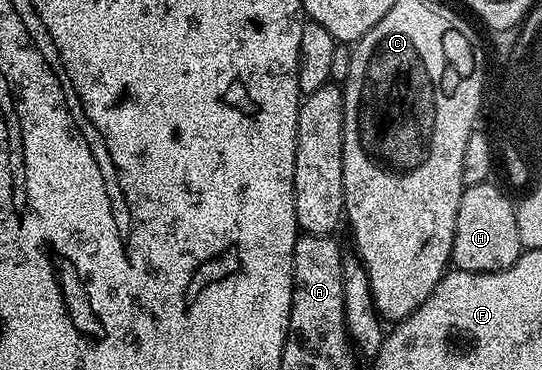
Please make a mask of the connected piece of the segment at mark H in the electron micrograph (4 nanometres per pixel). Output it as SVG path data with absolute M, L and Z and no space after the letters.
M493 183L470 185L458 203L451 264L471 273L497 273L513 265L522 252L518 239L516 205Z

